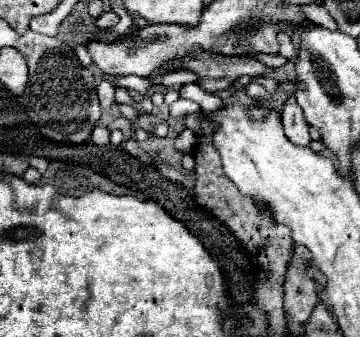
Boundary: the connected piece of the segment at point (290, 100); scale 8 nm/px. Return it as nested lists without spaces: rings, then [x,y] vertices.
[[[288,94],[284,106],[282,106],[282,124],[284,124],[284,132],[286,136],[298,144],[298,146],[308,146],[310,144],[310,134],[308,134],[308,122],[304,122],[302,110],[296,104],[294,94]]]

